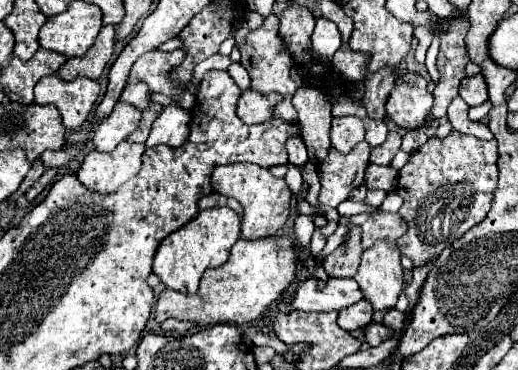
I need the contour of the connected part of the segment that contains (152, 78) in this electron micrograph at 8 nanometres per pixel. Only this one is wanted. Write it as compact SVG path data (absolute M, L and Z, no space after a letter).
M175 49L173 53L149 51L143 57L139 57L137 63L133 65L131 75L129 75L129 83L145 81L149 85L149 89L155 93L163 93L167 97L181 95L185 91L185 87L179 87L167 75L173 67L177 67L183 61L183 57L185 57L183 49Z

